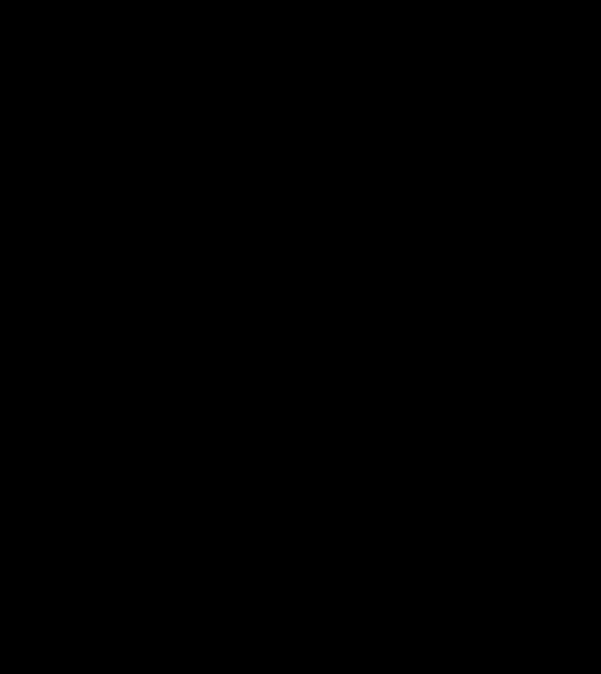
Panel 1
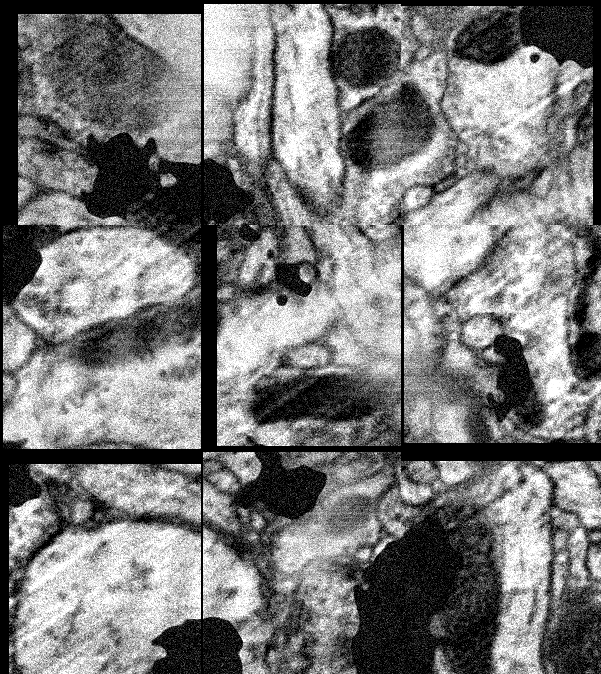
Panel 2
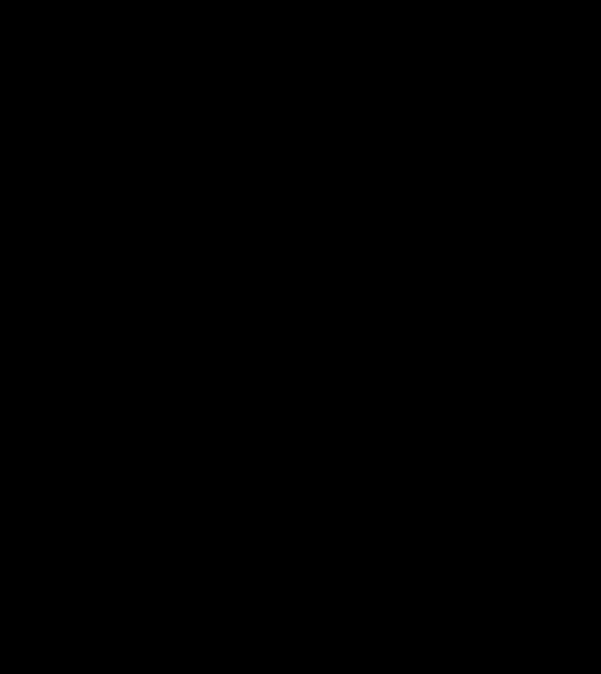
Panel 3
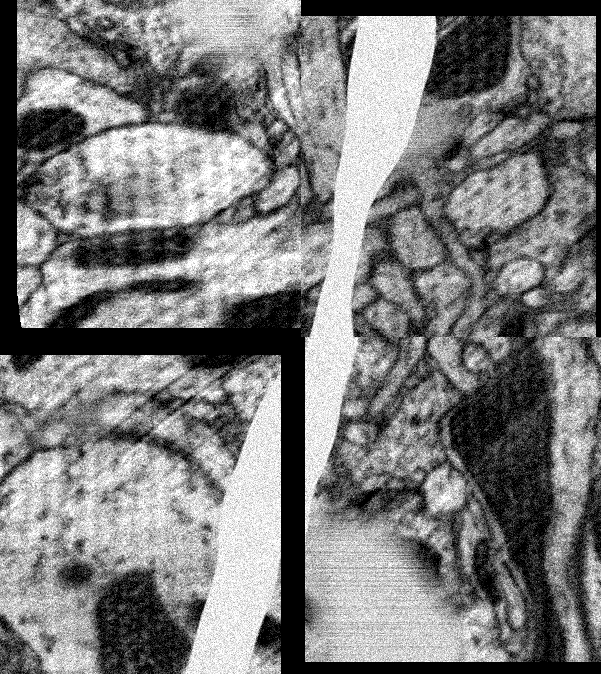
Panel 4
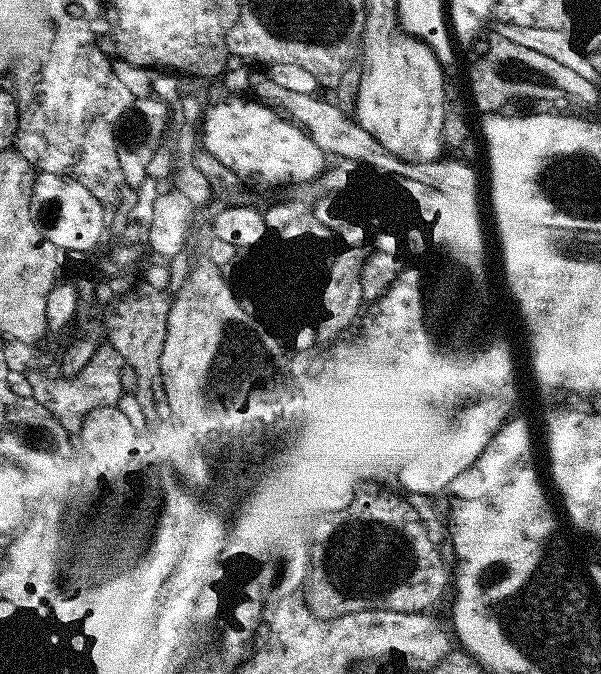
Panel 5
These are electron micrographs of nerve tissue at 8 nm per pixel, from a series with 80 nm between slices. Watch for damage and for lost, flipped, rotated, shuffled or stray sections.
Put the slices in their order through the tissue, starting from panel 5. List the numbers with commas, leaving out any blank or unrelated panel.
5, 4, 2

